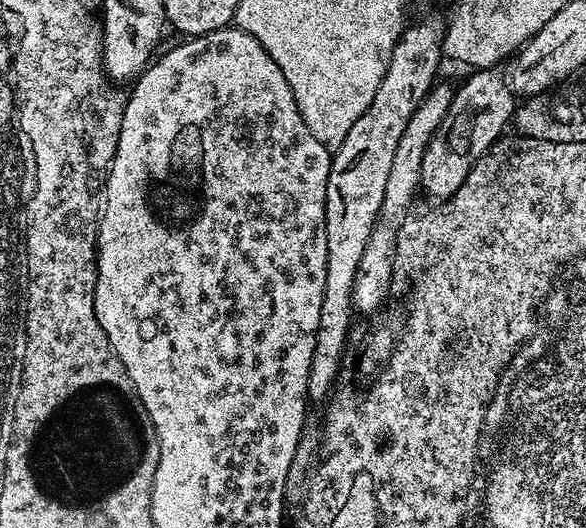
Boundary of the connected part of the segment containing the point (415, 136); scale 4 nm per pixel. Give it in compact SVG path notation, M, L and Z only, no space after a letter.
M436 82L430 93L417 105L413 117L409 117L409 125L405 125L405 133L401 133L401 141L397 141L397 149L393 152L393 165L385 181L385 197L381 197L379 216L371 226L369 241L365 245L365 253L361 253L361 262L354 277L352 306L358 314L373 312L387 293L391 275L395 273L397 237L412 214L411 202L415 199L415 191L417 195L420 190L421 161L425 159L425 149L429 141L433 141L433 133L437 133L441 121L445 121L445 113L449 113L449 105L454 96L455 87L452 84Z

